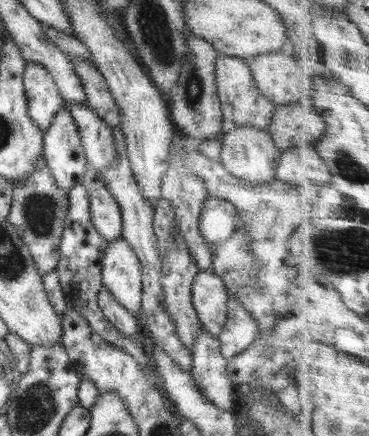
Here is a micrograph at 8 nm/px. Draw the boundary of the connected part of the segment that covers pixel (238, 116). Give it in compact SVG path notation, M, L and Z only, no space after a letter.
M220 53L215 60L215 79L226 126L242 125L267 132L275 103L270 102L258 90L247 60Z

